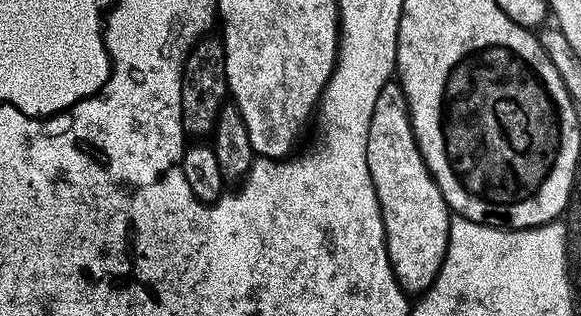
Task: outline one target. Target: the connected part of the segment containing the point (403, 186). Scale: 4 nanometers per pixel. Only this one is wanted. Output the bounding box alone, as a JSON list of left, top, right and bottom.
[368,82,454,293]

